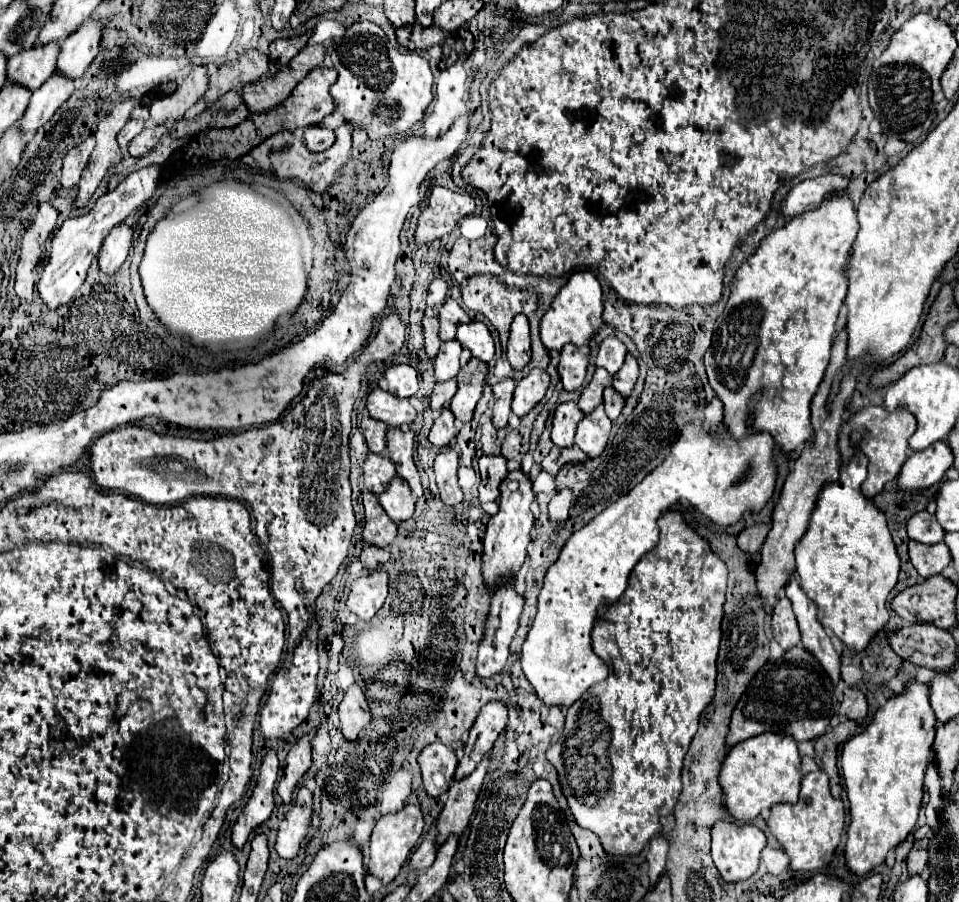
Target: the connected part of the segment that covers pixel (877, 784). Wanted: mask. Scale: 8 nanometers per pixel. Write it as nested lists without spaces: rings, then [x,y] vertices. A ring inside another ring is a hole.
[[[912,678],[904,684],[902,694],[888,698],[888,702],[882,708],[878,708],[878,712],[874,714],[872,722],[866,726],[864,732],[852,736],[842,746],[840,766],[842,766],[848,800],[850,800],[846,862],[854,874],[864,876],[874,866],[882,864],[888,850],[898,846],[914,828],[914,824],[918,820],[922,794],[924,794],[924,790],[922,790],[924,776],[926,776],[928,766],[932,764],[930,748],[934,742],[934,732],[936,732],[936,716],[930,706],[930,684]]]

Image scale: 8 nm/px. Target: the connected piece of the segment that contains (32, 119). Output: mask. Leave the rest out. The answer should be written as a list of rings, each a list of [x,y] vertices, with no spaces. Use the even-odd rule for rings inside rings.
[[[52,74],[42,88],[32,92],[30,104],[24,112],[24,116],[18,120],[18,126],[22,132],[36,132],[40,126],[44,126],[54,112],[70,98],[74,92],[74,82],[64,74]]]

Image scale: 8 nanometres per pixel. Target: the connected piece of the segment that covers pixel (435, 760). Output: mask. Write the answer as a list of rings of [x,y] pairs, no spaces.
[[[430,744],[420,752],[418,764],[428,796],[440,798],[448,790],[458,764],[454,750],[444,744]]]

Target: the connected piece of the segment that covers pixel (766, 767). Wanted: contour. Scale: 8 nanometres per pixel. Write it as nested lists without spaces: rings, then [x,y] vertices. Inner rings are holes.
[[[764,732],[730,748],[722,764],[720,784],[726,792],[726,806],[732,816],[738,822],[750,822],[772,804],[798,802],[802,776],[802,760],[796,740],[786,734]]]

